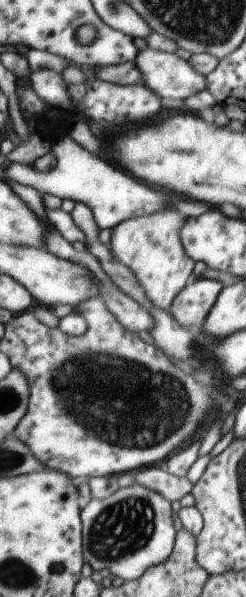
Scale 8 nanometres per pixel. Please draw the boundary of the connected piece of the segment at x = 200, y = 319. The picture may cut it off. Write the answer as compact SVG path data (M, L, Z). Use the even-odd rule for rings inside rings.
M205 277L185 286L170 308L177 323L181 323L181 327L189 327L189 331L202 331L204 321L224 286L220 281Z

